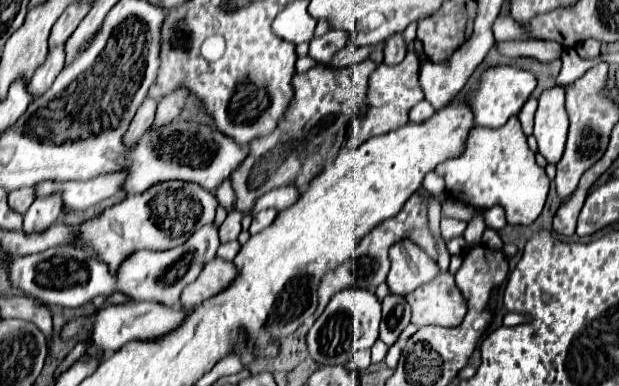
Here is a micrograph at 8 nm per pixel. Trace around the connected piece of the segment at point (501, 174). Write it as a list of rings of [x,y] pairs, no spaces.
[[[516,115],[510,117],[508,123],[500,129],[474,127],[468,133],[462,155],[446,159],[434,171],[446,181],[450,197],[464,201],[476,209],[502,205],[506,209],[510,225],[532,223],[540,215],[550,189],[550,179],[544,167],[534,161],[534,153],[526,145],[526,135]]]

